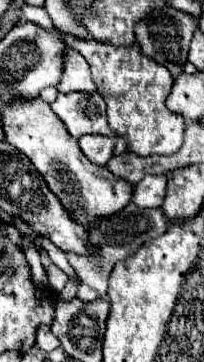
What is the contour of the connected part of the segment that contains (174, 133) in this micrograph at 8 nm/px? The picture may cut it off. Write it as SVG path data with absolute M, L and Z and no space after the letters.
M63 35L68 46L74 47L88 61L96 91L104 97L108 105L110 129L126 139L128 151L140 157L156 153L176 153L182 145L182 135L186 129L184 117L166 109L164 99L170 95L174 85L172 75L162 65L156 65L150 57L144 57L136 43L130 47L112 47L108 43L98 43L92 39L79 40L71 35Z

